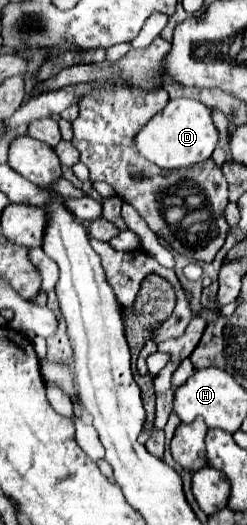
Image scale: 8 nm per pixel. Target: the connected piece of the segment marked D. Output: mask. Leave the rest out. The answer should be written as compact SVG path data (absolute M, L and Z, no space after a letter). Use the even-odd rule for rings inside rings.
M170 99L134 139L138 153L162 169L180 169L210 159L218 143L218 131L212 123L210 109L194 99Z

